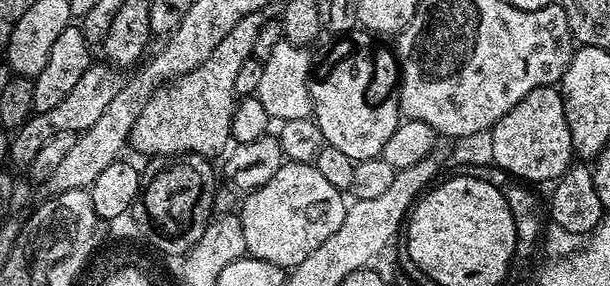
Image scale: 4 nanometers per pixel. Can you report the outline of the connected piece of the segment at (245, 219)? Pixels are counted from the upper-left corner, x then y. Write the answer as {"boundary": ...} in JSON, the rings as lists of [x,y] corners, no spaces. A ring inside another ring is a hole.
{"boundary":[[[285,161],[265,185],[261,185],[256,191],[246,192],[241,203],[241,210],[238,212],[240,223],[245,233],[246,254],[252,259],[269,261],[273,265],[290,269],[301,265],[317,245],[325,245],[337,229],[341,229],[341,221],[345,221],[349,203],[344,192],[338,191],[322,173],[317,173],[314,162],[293,163]]]}

